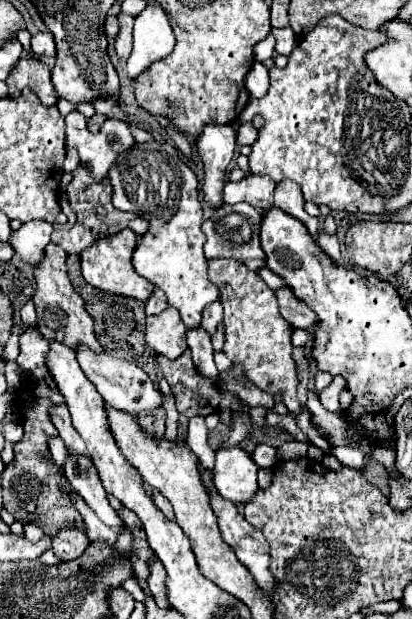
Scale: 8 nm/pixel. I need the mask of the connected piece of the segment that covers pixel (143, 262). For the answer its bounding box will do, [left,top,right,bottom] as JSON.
[109,140,219,328]

